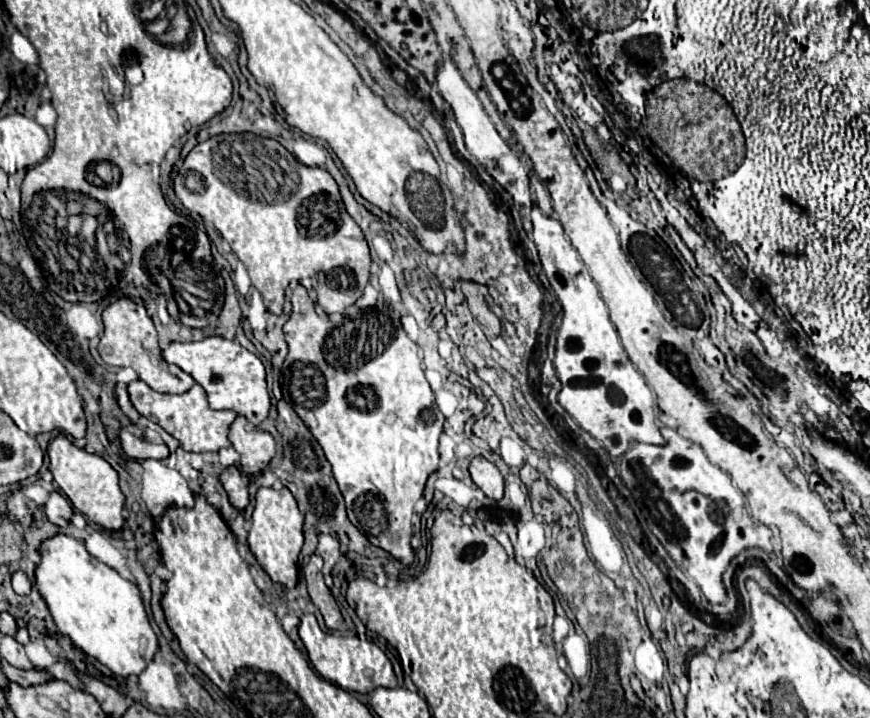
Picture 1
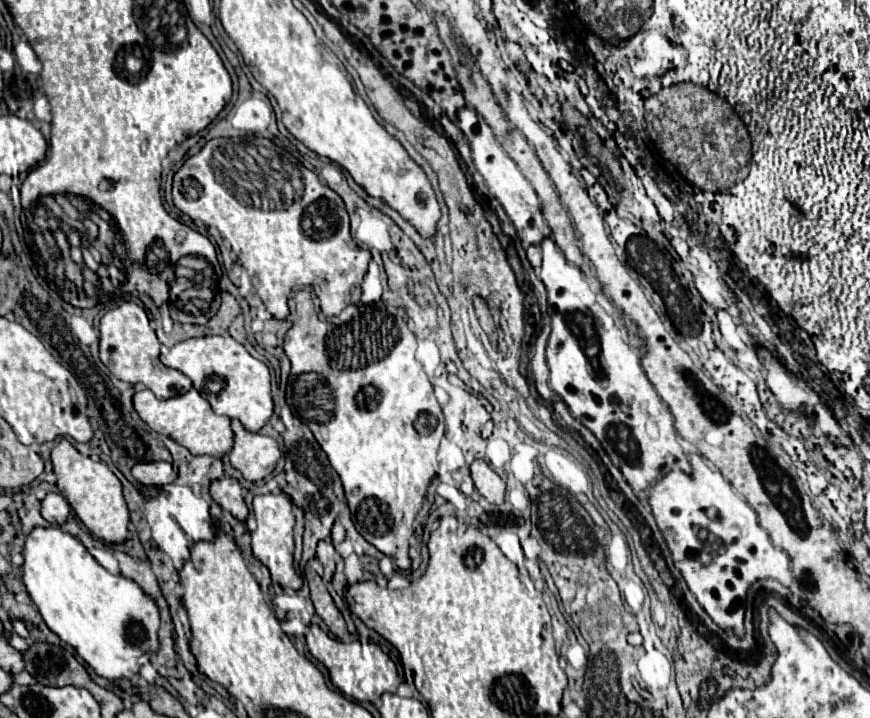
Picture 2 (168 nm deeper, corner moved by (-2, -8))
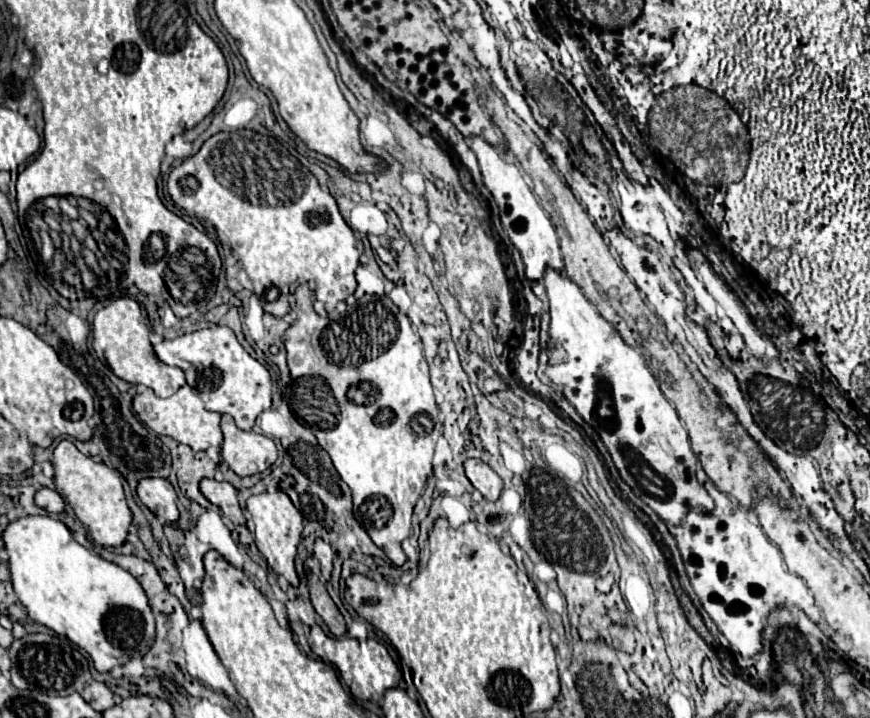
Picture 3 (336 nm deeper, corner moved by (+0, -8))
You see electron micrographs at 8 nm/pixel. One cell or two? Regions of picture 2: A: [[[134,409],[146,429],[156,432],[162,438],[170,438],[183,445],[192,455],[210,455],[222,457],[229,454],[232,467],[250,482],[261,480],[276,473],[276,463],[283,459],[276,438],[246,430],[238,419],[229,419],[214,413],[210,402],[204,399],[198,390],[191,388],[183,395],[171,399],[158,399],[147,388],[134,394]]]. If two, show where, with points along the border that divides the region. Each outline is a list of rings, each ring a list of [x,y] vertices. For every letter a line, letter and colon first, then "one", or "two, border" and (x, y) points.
A: two, border (231, 420), (230, 427), (233, 439), (229, 454)

